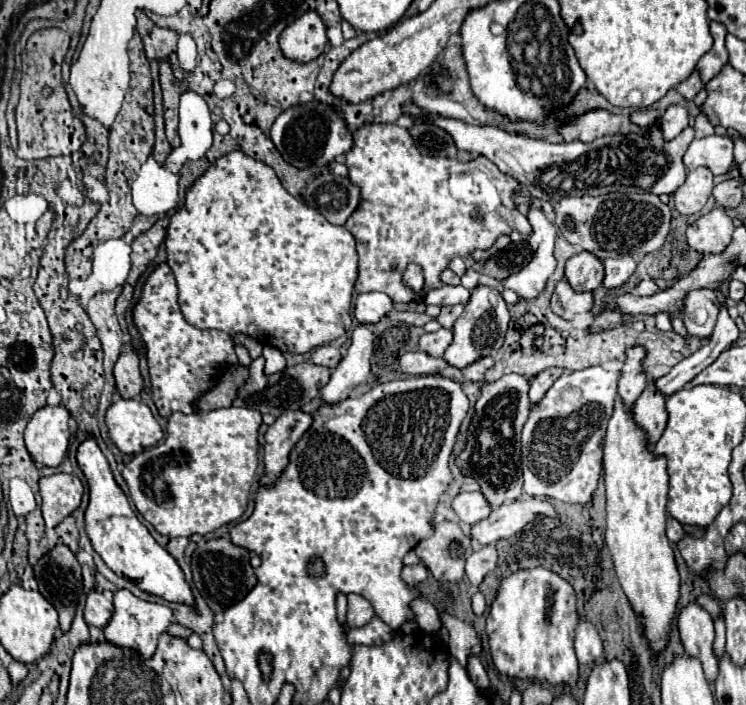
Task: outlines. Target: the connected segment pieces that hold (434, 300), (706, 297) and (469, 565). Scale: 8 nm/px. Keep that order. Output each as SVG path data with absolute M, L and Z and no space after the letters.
M442 285L438 289L428 291L426 295L426 305L456 305L456 303L466 303L470 297L470 291L462 285Z
M692 289L684 297L682 321L690 335L710 337L718 315L718 301L712 289Z
M486 545L478 551L474 551L466 561L466 575L468 575L470 583L478 587L484 581L484 577L496 567L496 561L498 561L498 553L496 553L494 545Z

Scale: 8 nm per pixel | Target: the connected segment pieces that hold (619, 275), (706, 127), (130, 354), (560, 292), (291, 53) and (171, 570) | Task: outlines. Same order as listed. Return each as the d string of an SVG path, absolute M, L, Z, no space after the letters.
M622 255L616 259L604 259L604 287L606 289L616 289L620 285L624 285L632 273L636 271L636 261L630 255Z
M700 113L696 117L696 139L702 139L702 137L708 137L708 135L714 135L714 125L708 121L708 117L704 113Z
M132 347L124 349L114 365L116 389L124 399L134 399L142 391L142 375L138 369L138 355Z
M566 279L558 281L550 297L550 309L562 319L572 319L578 313L588 313L594 305L592 293L578 293Z
M308 11L280 33L280 49L292 61L312 61L328 45L326 25L316 11Z
M94 437L86 439L78 447L76 459L88 481L88 489L90 489L90 503L86 509L86 533L92 541L94 551L102 557L102 561L116 575L132 579L142 591L162 597L166 601L194 607L196 601L194 601L192 589L184 577L184 571L180 569L176 559L164 547L160 547L154 541L154 537L150 535L150 531L138 521L136 513L128 505L126 495L116 485L110 465L108 465L104 453L100 451L100 447L96 445Z

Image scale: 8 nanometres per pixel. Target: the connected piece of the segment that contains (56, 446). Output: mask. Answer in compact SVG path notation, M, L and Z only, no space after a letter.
M44 405L38 409L24 431L26 449L32 459L46 467L58 467L68 451L70 411L64 405Z

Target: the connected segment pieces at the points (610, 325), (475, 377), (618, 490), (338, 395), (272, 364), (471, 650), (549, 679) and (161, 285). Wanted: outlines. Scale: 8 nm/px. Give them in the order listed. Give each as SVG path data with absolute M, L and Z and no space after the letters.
M608 311L608 313L600 313L598 317L594 317L592 325L588 327L590 333L600 333L600 331L608 331L622 325L622 315L618 311Z
M482 357L482 359L466 365L466 367L462 369L462 375L464 375L464 379L468 379L468 381L482 381L484 371L486 371L488 367L492 367L492 365L494 365L492 357Z
M616 397L614 413L604 435L604 481L608 497L606 547L610 549L616 575L626 597L642 615L652 649L660 653L666 647L668 627L680 595L674 551L664 533L668 499L666 457L654 453L648 435L634 421L634 411L626 409L622 397Z
M358 325L352 333L352 345L346 357L334 369L328 385L322 389L324 403L338 403L366 381L370 375L370 355L374 351L374 333L368 325Z
M264 345L264 359L266 359L266 373L272 375L272 373L280 373L286 369L286 359L282 355L280 349L276 347L270 347L270 345Z
M442 613L442 617L444 617L444 627L450 633L450 653L462 667L466 667L468 657L480 655L480 651L482 651L480 637L470 623L460 621L460 619L446 615L446 613Z
M544 567L512 573L512 577L502 581L486 621L496 669L518 679L538 679L550 685L576 685L578 659L572 645L576 621L574 589L560 575Z
M160 265L148 277L142 289L142 299L134 307L134 323L146 343L152 401L162 417L170 417L174 411L194 413L194 401L212 385L218 365L236 363L234 341L228 333L218 329L198 329L184 319L178 305L176 279L168 265Z

